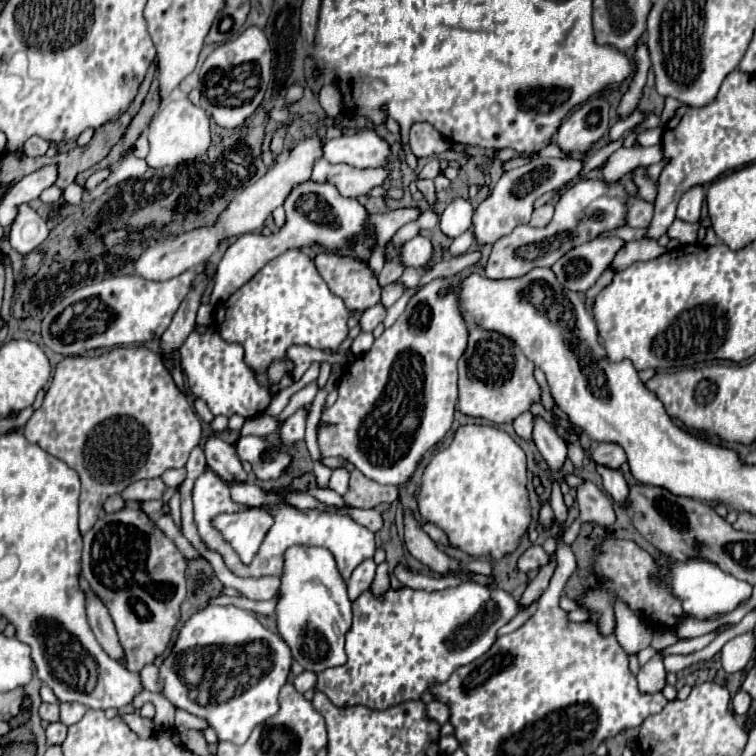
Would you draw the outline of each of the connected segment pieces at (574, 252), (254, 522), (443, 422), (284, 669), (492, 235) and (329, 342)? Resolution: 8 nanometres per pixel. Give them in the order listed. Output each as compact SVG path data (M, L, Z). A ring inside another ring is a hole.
M620 237L592 239L562 255L552 265L552 271L556 273L560 283L564 283L564 287L584 293L612 265L616 253L622 247L624 241Z
M254 507L244 513L218 515L214 523L214 527L240 555L242 563L250 563L254 559L270 525L272 517L266 513L266 507Z
M434 279L420 289L370 351L344 367L338 399L322 411L318 427L322 457L348 459L381 484L408 485L424 453L450 431L458 401L456 363L466 351L468 329L456 307L456 295L438 295L444 283L448 281Z
M214 605L196 611L180 627L178 639L168 653L168 657L158 667L158 683L162 685L160 695L166 697L176 709L184 709L200 719L204 719L218 735L220 741L232 741L236 745L244 743L252 729L278 711L278 691L288 679L292 663L292 653L280 635L270 633L250 611L238 609L234 605ZM184 653L184 661L178 663L178 655ZM196 653L204 653L204 669L196 667Z
M536 157L534 161L510 169L502 175L502 179L496 183L496 187L492 189L492 193L480 203L480 207L474 213L474 233L478 243L494 243L496 239L500 239L500 235L508 235L508 231L512 231L516 225L528 223L530 215L532 215L532 205L538 197L542 197L544 193L562 187L564 183L570 183L578 177L580 173L580 161L574 159L544 159L544 157Z
M286 251L280 257L268 261L250 281L246 281L234 295L230 295L220 307L216 307L216 325L220 329L220 337L228 343L240 343L244 347L246 365L254 371L256 381L268 385L268 367L272 361L288 361L288 347L292 345L308 345L312 349L332 349L348 335L348 309L340 297L332 295L316 265L302 251Z

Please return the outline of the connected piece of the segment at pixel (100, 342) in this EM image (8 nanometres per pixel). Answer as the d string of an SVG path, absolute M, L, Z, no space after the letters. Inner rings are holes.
M188 269L188 271L180 273L178 277L172 277L172 279L160 281L160 283L148 283L146 279L136 279L136 275L130 275L130 277L104 279L100 283L82 287L82 289L74 291L70 297L56 303L52 307L52 311L48 311L48 315L42 319L42 339L48 349L52 349L54 353L60 353L60 355L82 355L84 351L98 349L98 347L132 345L132 343L146 343L146 341L158 339L168 329L182 299L192 289L192 281L196 279L196 275L198 275L196 269ZM80 299L100 299L102 305L96 307L94 313L84 311L82 317L80 317L80 313L76 313L76 317L72 317L70 325L80 325L82 329L86 329L86 327L100 327L100 329L94 331L94 335L84 341L74 341L74 343L64 345L58 337L52 335L52 325L58 321L58 317L62 315L66 305L70 307Z

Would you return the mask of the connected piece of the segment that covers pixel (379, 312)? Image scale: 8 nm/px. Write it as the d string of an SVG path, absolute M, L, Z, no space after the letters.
M378 303L376 307L366 309L366 311L362 313L362 317L360 317L360 329L362 329L362 331L372 331L378 323L384 321L384 315L386 315L386 309L384 309L380 303Z

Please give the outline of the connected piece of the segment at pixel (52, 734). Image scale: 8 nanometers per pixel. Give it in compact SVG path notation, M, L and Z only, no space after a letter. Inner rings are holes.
M50 723L46 727L46 743L48 745L60 745L66 739L66 729L62 723Z

